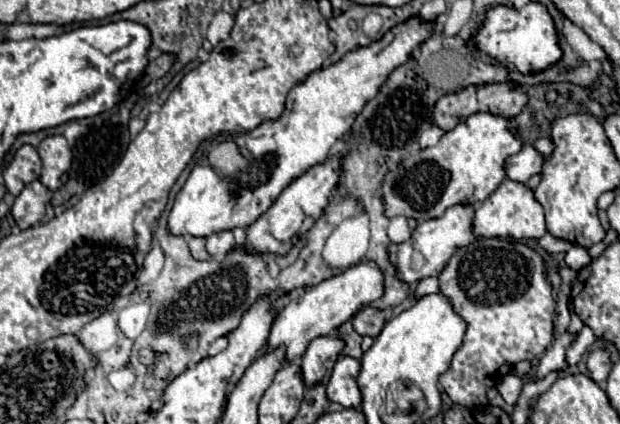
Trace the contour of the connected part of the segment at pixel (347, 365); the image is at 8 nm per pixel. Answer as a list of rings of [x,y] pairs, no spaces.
[[[339,357],[333,369],[333,375],[327,383],[327,399],[331,403],[339,403],[343,407],[359,407],[361,393],[357,387],[359,361],[353,357]]]

